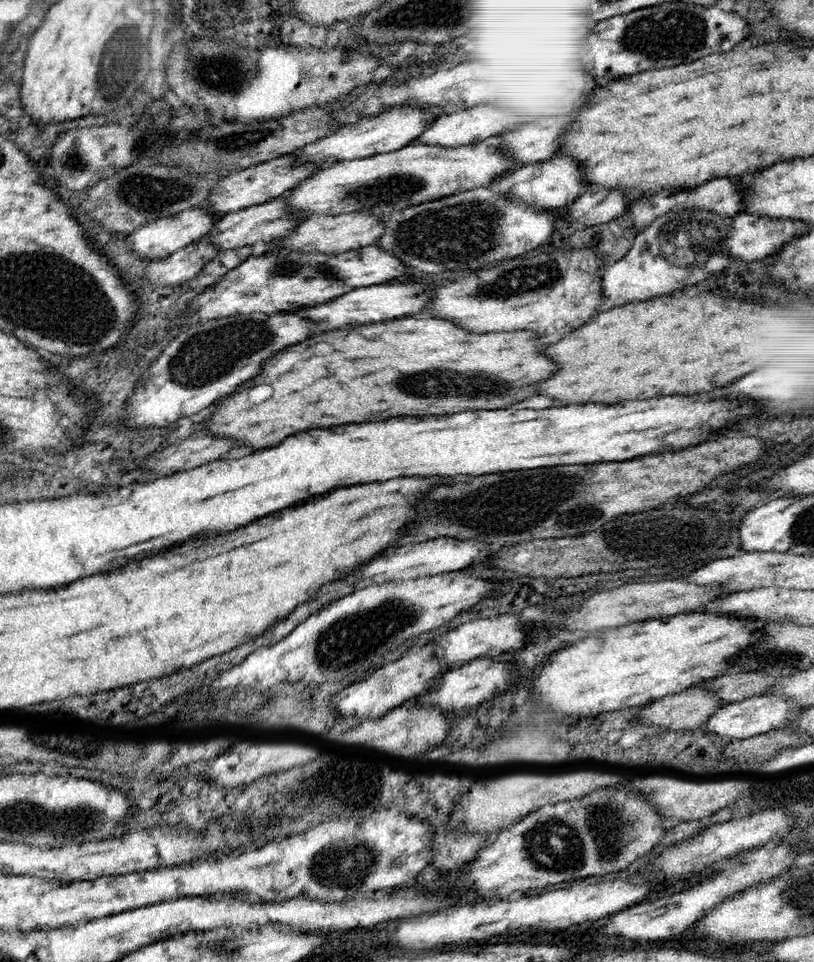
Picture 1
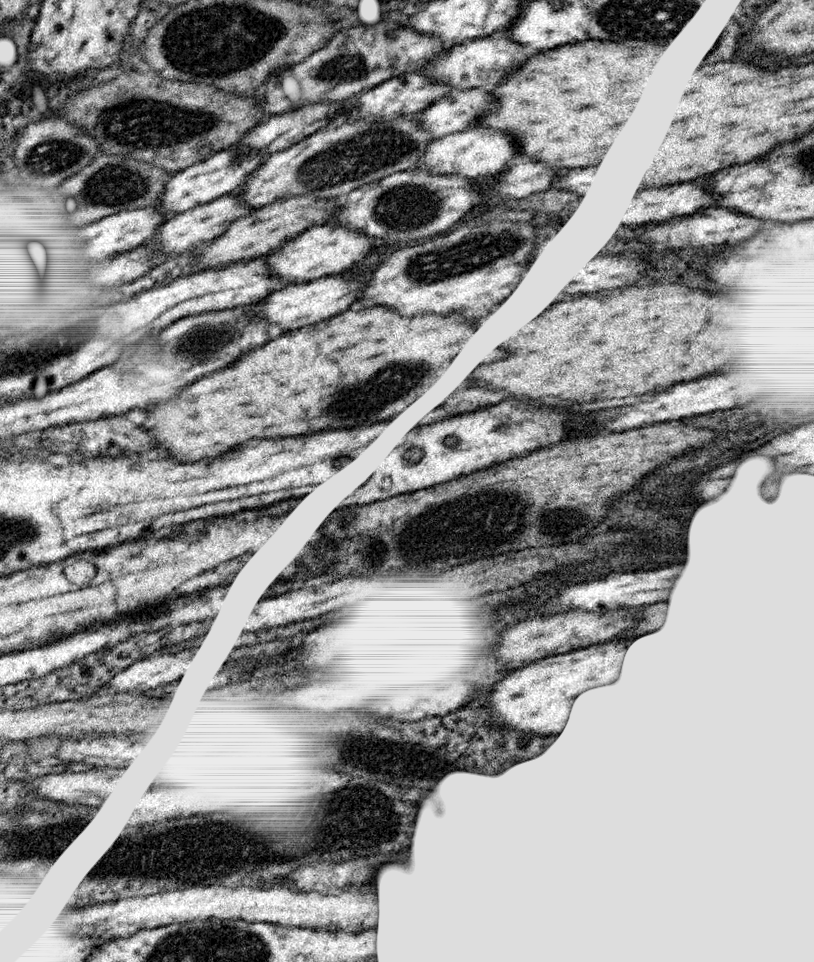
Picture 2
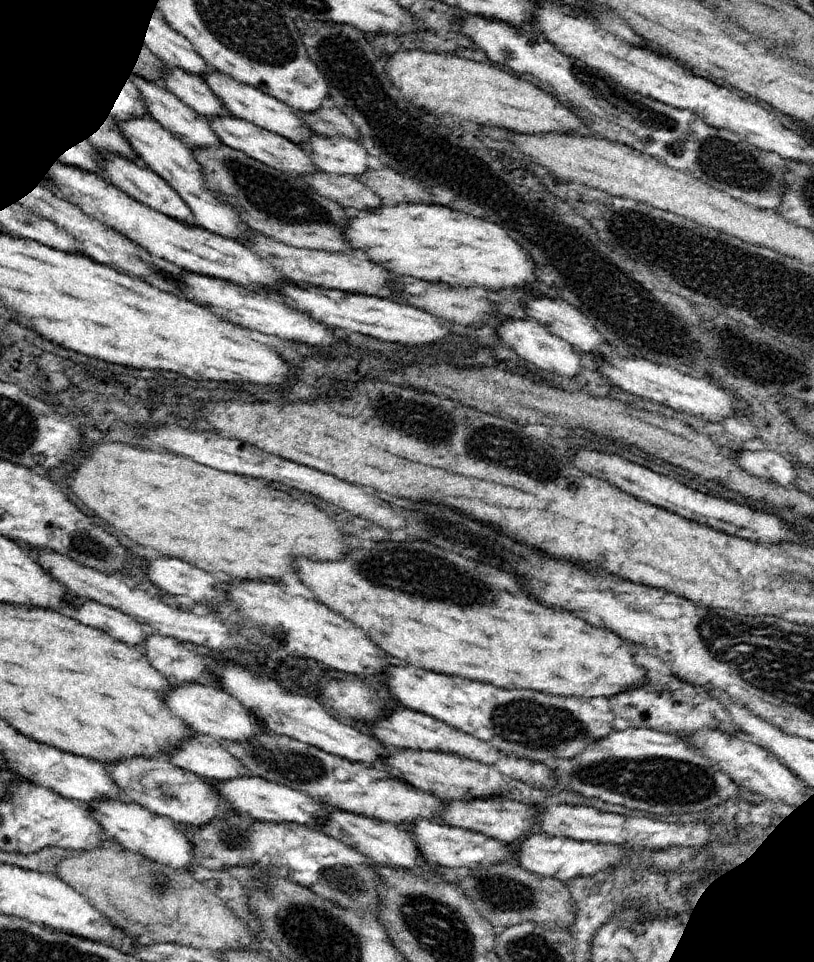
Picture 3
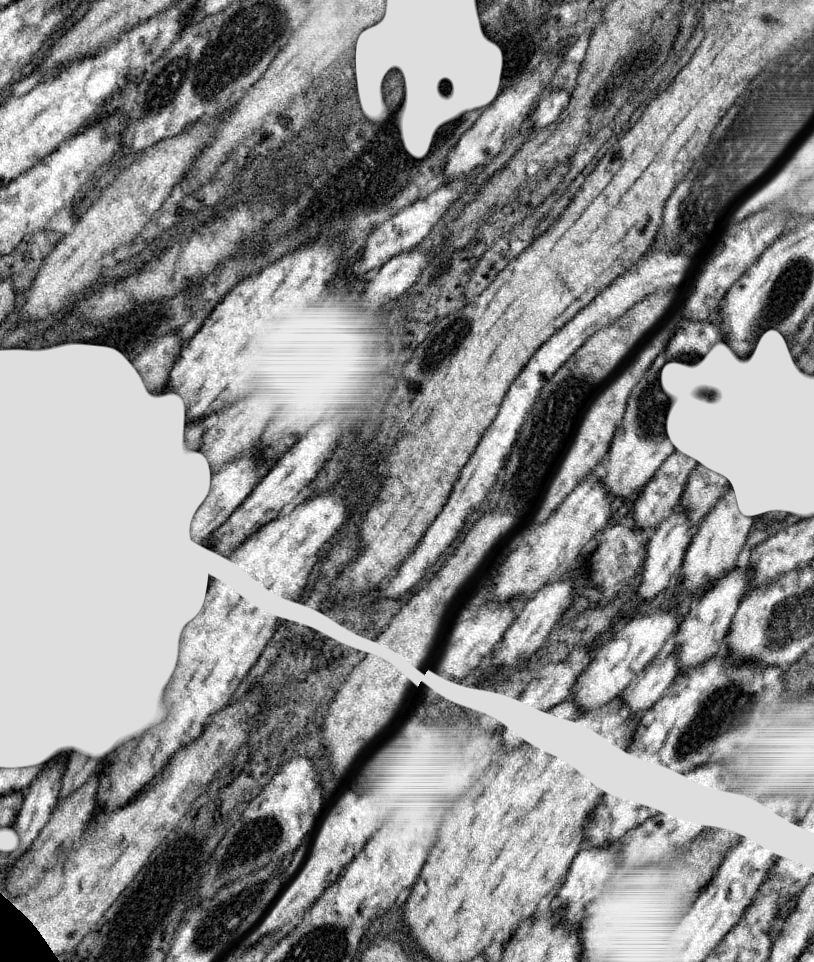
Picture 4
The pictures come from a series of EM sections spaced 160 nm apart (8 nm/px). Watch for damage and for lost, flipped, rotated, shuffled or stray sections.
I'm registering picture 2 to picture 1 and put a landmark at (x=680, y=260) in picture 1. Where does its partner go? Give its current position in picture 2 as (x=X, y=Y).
(x=688, y=247)

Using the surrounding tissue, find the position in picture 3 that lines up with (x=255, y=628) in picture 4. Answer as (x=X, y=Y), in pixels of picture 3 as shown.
(x=238, y=381)

